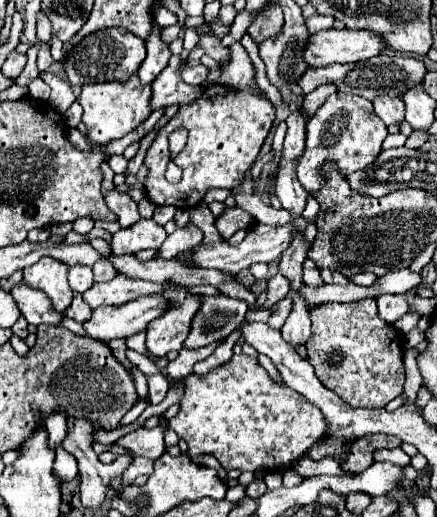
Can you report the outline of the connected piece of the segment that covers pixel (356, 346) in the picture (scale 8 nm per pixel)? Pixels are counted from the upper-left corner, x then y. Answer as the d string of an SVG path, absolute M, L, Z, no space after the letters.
M362 299L360 303L316 305L310 315L312 337L306 343L308 361L326 389L334 391L348 405L366 409L384 407L402 393L406 379L402 347L406 337L392 323L378 317L374 299Z

